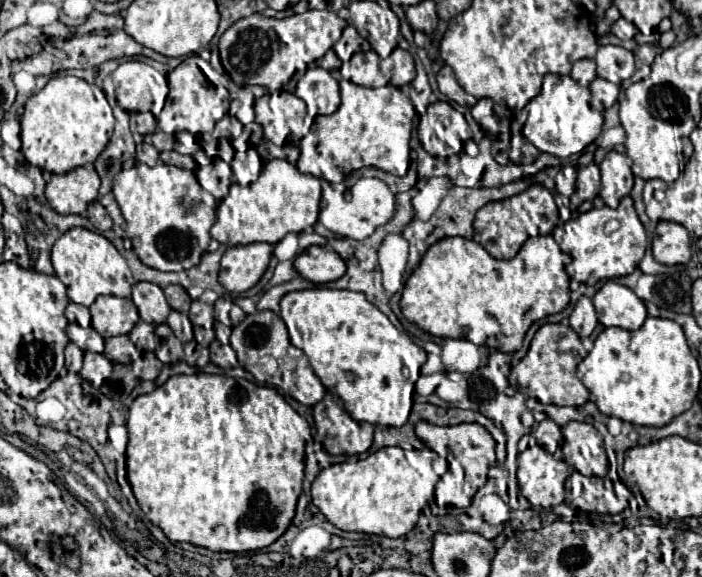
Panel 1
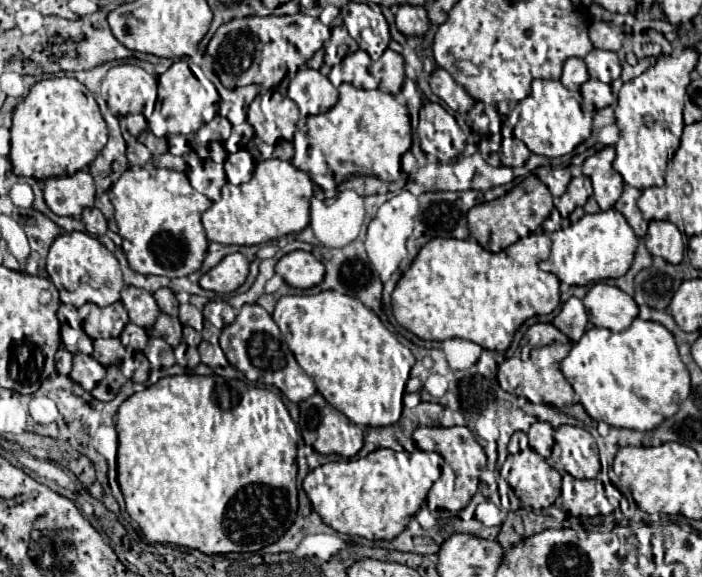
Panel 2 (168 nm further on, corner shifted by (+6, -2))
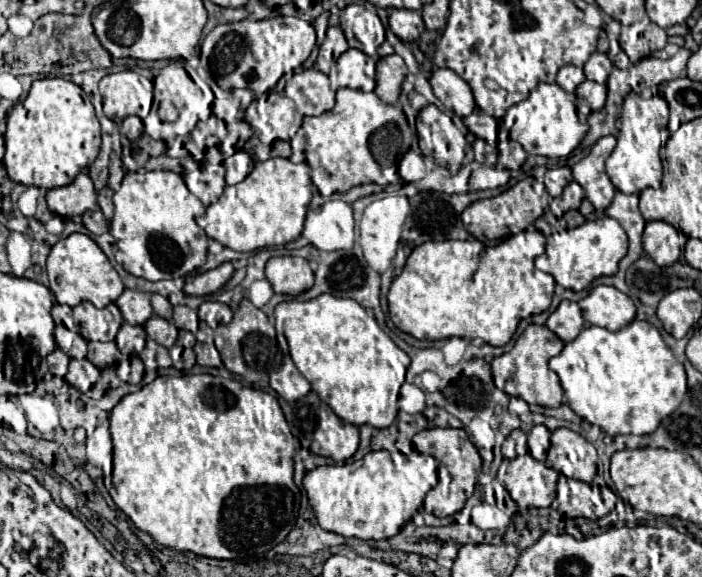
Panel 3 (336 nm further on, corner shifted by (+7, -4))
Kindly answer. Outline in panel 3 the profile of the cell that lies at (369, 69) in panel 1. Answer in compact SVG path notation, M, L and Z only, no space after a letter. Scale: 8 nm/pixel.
M350 48L336 60L336 66L330 70L328 77L332 90L346 87L372 92L376 86L375 75L376 61L364 52Z

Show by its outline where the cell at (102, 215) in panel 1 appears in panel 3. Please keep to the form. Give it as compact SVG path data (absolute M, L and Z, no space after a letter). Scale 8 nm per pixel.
M100 210L84 212L84 214L82 214L82 222L84 222L84 226L90 230L90 234L94 234L94 236L108 232L106 220L104 220L104 216L102 216L102 212L100 212Z

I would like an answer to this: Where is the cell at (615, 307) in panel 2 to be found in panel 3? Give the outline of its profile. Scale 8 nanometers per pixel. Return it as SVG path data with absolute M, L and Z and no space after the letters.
M596 286L588 292L586 298L580 302L584 320L606 328L610 332L616 332L630 324L636 318L636 306L634 302L620 290L612 286Z

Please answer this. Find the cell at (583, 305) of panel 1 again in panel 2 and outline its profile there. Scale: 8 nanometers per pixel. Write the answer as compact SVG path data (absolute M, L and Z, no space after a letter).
M569 298L557 318L553 320L553 326L559 328L573 344L579 342L579 338L585 334L587 326L587 310L579 298Z

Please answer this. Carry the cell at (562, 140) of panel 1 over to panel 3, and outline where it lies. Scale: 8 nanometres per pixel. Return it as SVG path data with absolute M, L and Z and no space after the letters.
M538 84L538 88L534 88L524 102L516 104L516 122L510 130L510 138L520 142L528 154L567 158L586 132L588 124L578 118L574 96L564 92L558 84Z

